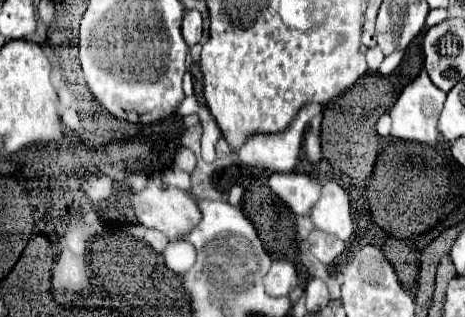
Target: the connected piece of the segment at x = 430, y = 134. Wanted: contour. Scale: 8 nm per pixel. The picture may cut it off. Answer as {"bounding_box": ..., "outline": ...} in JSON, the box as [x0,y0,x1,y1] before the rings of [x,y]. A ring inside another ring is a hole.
{"bounding_box":[390,69,446,143],"outline":[[[422,69],[420,75],[404,87],[404,91],[400,93],[398,101],[394,103],[394,107],[390,109],[390,117],[392,117],[392,137],[400,137],[400,139],[408,139],[408,141],[420,141],[420,143],[436,143],[440,137],[438,131],[438,117],[444,105],[446,93],[440,91],[428,77],[428,73]]]}

